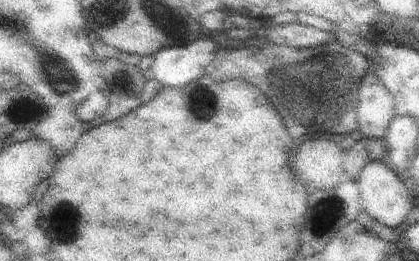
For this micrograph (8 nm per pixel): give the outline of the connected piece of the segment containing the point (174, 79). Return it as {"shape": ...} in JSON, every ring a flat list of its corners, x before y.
{"shape":[[204,34,189,44,164,48,156,52,148,57,144,67,149,76,155,78,163,86,182,87,206,75,206,68,214,62,218,45]]}

